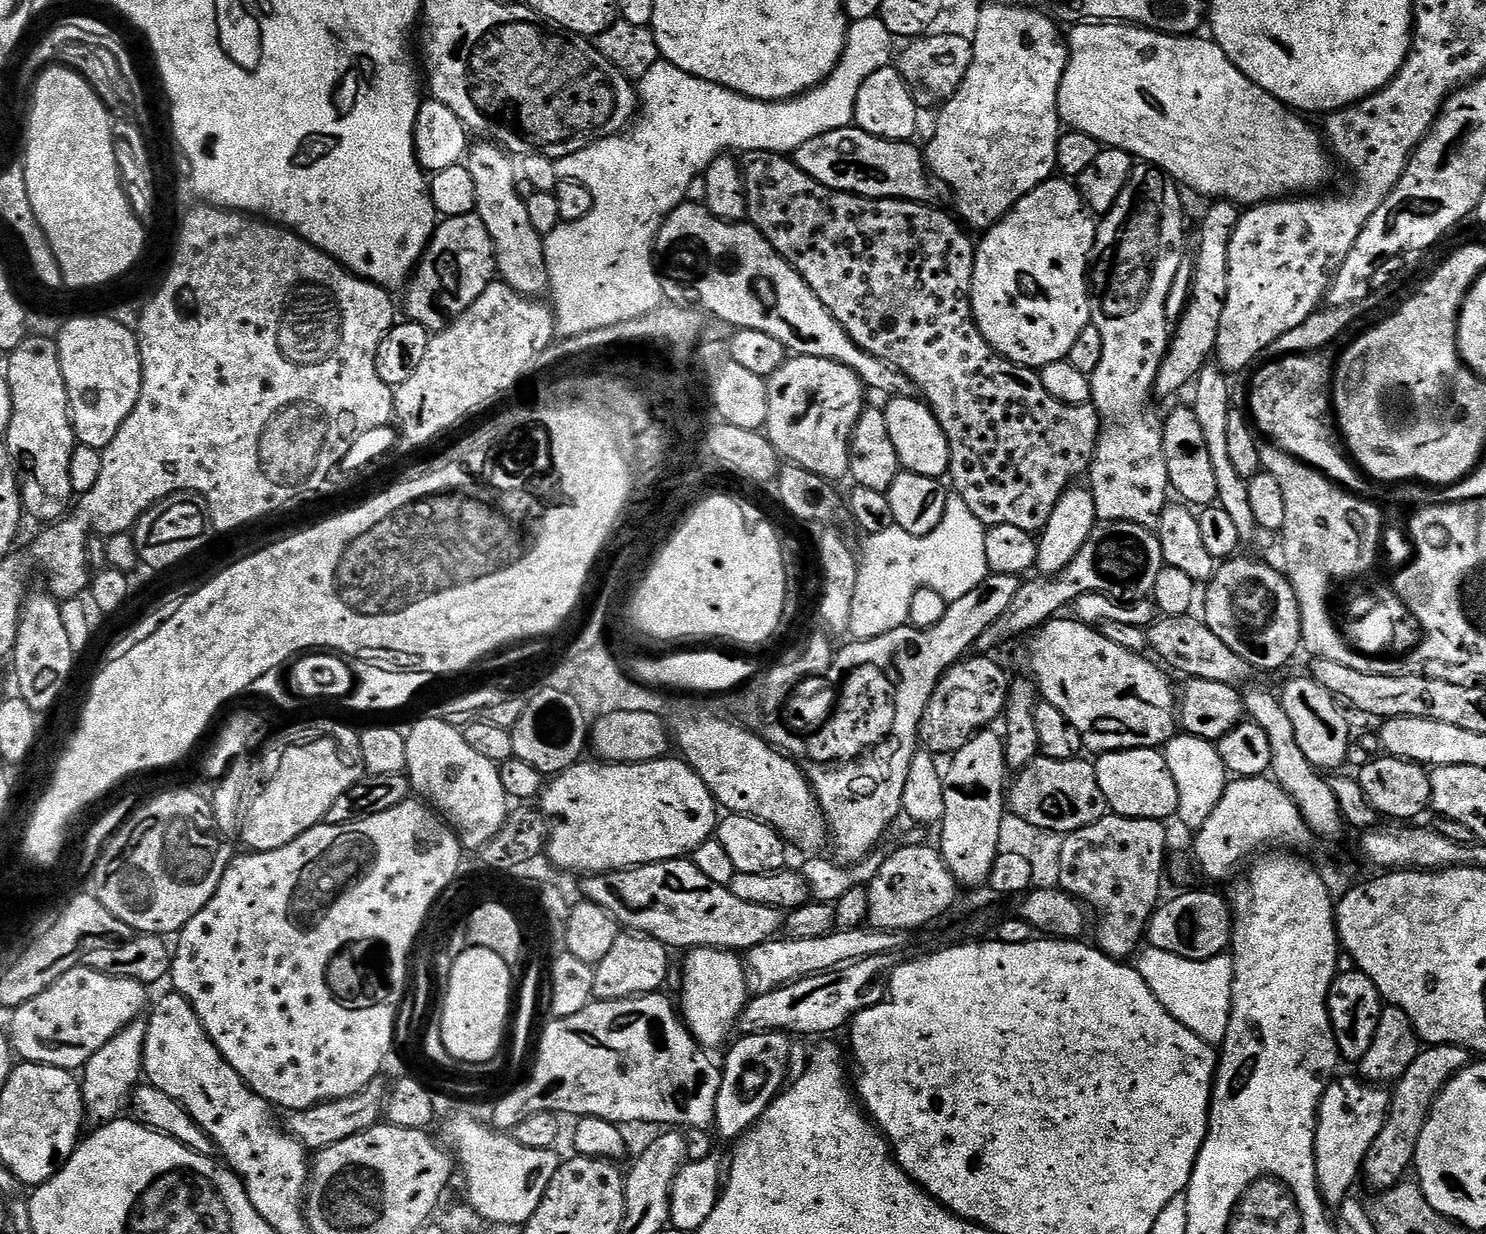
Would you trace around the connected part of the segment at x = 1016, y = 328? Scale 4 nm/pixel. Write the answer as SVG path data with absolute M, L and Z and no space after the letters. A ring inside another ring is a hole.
M1053 178L1030 190L1026 198L1019 200L994 227L983 233L984 238L975 245L972 313L978 330L982 330L995 352L1033 370L1068 357L1078 334L1092 323L1089 276L1097 227L1097 217L1080 197L1079 187L1071 179Z

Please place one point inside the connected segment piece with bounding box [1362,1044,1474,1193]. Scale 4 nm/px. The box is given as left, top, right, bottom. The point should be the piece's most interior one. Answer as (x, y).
(1391, 1155)

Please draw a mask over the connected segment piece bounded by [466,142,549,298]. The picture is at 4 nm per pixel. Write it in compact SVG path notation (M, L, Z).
M480 142L480 144L471 149L466 157L466 166L470 170L470 174L474 178L474 190L476 191L476 212L482 218L482 222L486 222L486 230L490 230L490 236L494 243L496 244L496 271L498 273L499 279L503 283L508 284L515 292L527 296L529 298L540 298L549 291L548 287L548 267L546 266L546 254L544 253L544 237L538 234L538 230L534 230L534 226L530 222L530 210L526 203L525 197L522 195L520 197L520 192L516 189L516 180L518 184L518 168L516 168L512 163L514 163L513 157L509 153L505 152L503 148L497 146L492 142Z

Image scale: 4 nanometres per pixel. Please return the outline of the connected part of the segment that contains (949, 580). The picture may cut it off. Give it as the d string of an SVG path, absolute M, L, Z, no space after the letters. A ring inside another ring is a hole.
M955 494L949 495L942 522L930 534L906 534L895 527L870 537L876 544L858 564L854 606L848 632L852 640L869 640L909 623L914 594L923 588L934 590L951 602L970 594L990 575L986 562L986 525L974 518L970 506Z

